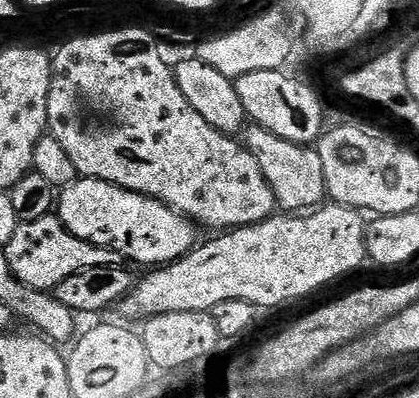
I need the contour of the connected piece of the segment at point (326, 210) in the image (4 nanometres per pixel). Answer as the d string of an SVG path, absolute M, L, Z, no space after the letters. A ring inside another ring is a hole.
M334 203L324 204L302 215L272 215L255 225L242 225L240 229L223 231L216 241L207 241L186 253L170 265L152 268L143 278L138 278L131 292L123 298L121 309L131 317L146 319L157 315L169 315L173 311L208 312L225 299L245 299L260 310L275 309L290 301L299 301L322 285L351 273L367 257L367 231L365 217L360 210Z

